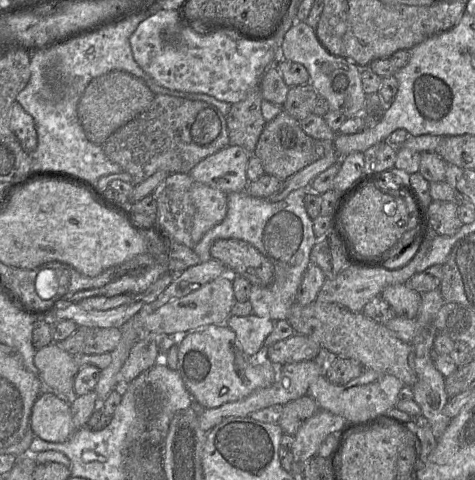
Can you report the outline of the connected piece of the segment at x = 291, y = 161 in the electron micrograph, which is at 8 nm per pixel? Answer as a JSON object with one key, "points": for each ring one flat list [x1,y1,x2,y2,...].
{"points":[[283,110,273,120,265,123,253,155,261,160,265,174,285,181,333,150,333,141,318,140,308,136,301,128,300,121]]}

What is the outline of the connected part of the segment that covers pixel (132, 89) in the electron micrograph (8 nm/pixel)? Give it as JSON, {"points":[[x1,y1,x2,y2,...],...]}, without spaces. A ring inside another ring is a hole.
{"points":[[111,71,88,84,77,104,77,116,87,139,102,145,117,129,146,111,155,96,143,80,123,71]]}

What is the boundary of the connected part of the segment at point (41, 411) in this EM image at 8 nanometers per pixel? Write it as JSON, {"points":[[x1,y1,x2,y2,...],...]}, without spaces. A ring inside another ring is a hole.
{"points":[[44,390,34,403,31,428,35,436,46,442,64,442,77,430,70,404,50,390]]}

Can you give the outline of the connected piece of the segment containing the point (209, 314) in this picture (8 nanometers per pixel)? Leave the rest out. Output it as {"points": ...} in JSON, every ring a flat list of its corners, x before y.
{"points":[[222,276,206,283,188,295,174,299,145,318,144,329,150,333,174,334,189,332,208,325,223,325,231,316,235,303,231,276]]}

